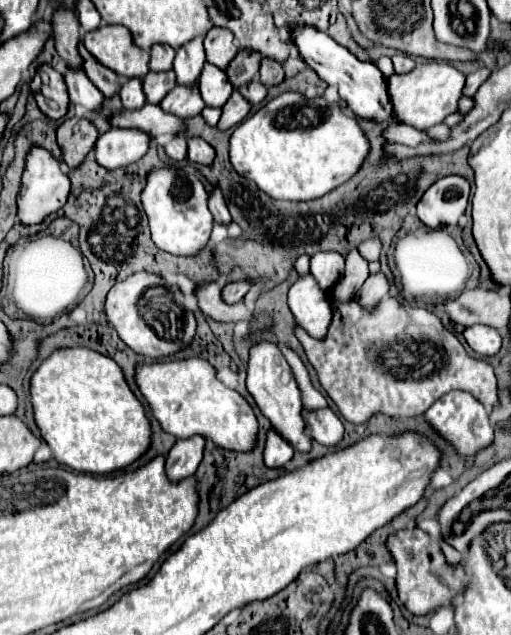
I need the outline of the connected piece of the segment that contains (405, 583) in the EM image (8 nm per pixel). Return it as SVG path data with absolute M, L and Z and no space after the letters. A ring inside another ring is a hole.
M401 529L387 537L385 541L395 565L397 565L397 593L401 603L413 613L413 615L427 615L435 611L441 605L449 605L453 597L459 597L465 581L461 575L457 575L457 569L447 565L439 541L431 539L425 531L417 529Z

